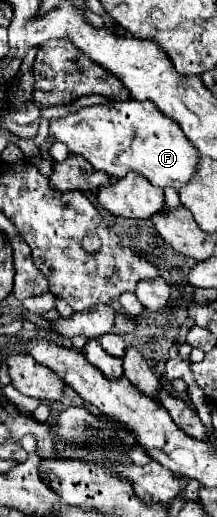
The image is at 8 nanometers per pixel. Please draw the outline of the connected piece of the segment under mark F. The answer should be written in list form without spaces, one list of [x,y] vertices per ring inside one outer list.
[[[115,101],[109,105],[93,105],[93,107],[85,107],[81,111],[75,111],[71,115],[67,115],[65,119],[59,121],[51,121],[49,125],[49,135],[53,135],[57,141],[63,141],[69,147],[69,153],[73,155],[83,155],[93,169],[97,171],[105,171],[111,177],[123,177],[129,171],[141,173],[143,177],[147,177],[153,185],[159,187],[173,187],[173,189],[181,189],[185,187],[187,181],[191,181],[193,173],[197,173],[197,165],[199,165],[199,153],[193,147],[193,143],[187,141],[187,137],[181,133],[181,127],[165,117],[151,101]]]

